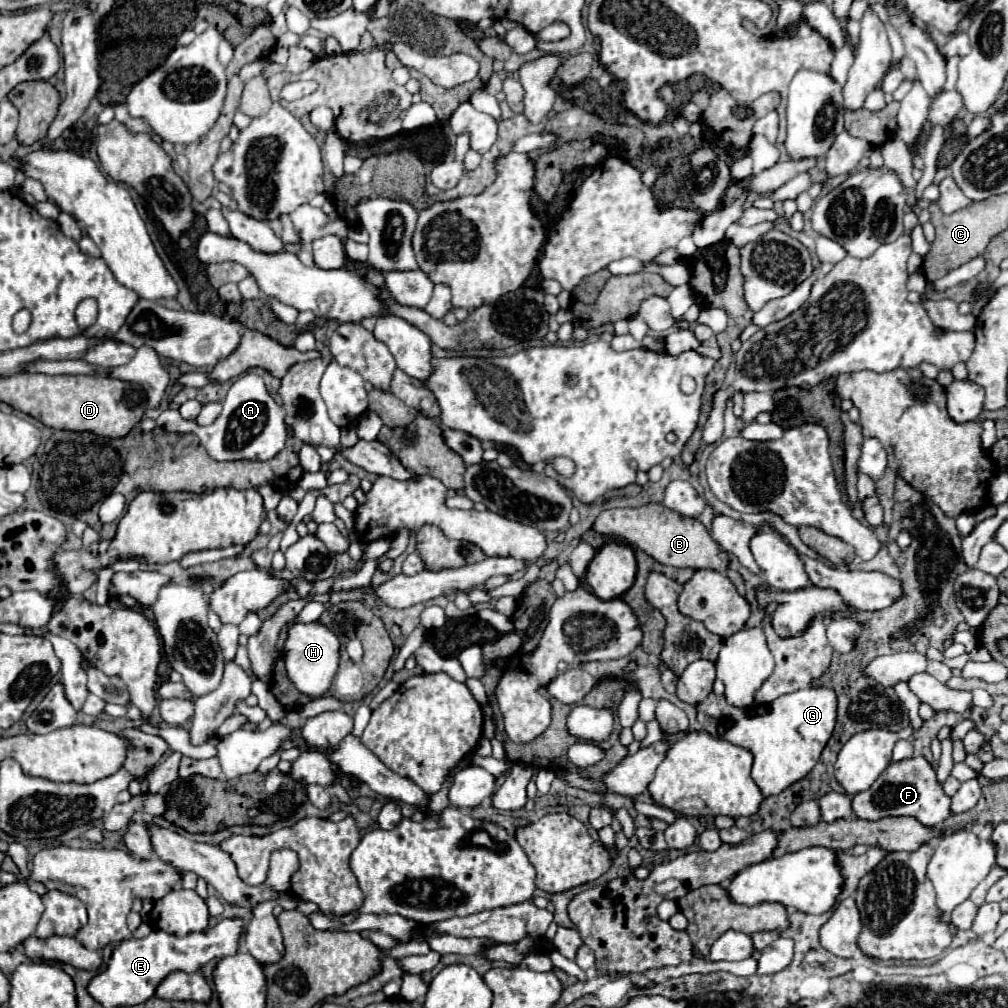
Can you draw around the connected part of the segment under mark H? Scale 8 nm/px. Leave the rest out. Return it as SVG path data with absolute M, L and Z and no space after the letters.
M321 622L295 624L289 630L289 638L285 642L285 666L289 680L295 684L299 692L311 698L323 696L329 690L339 666L339 638Z

